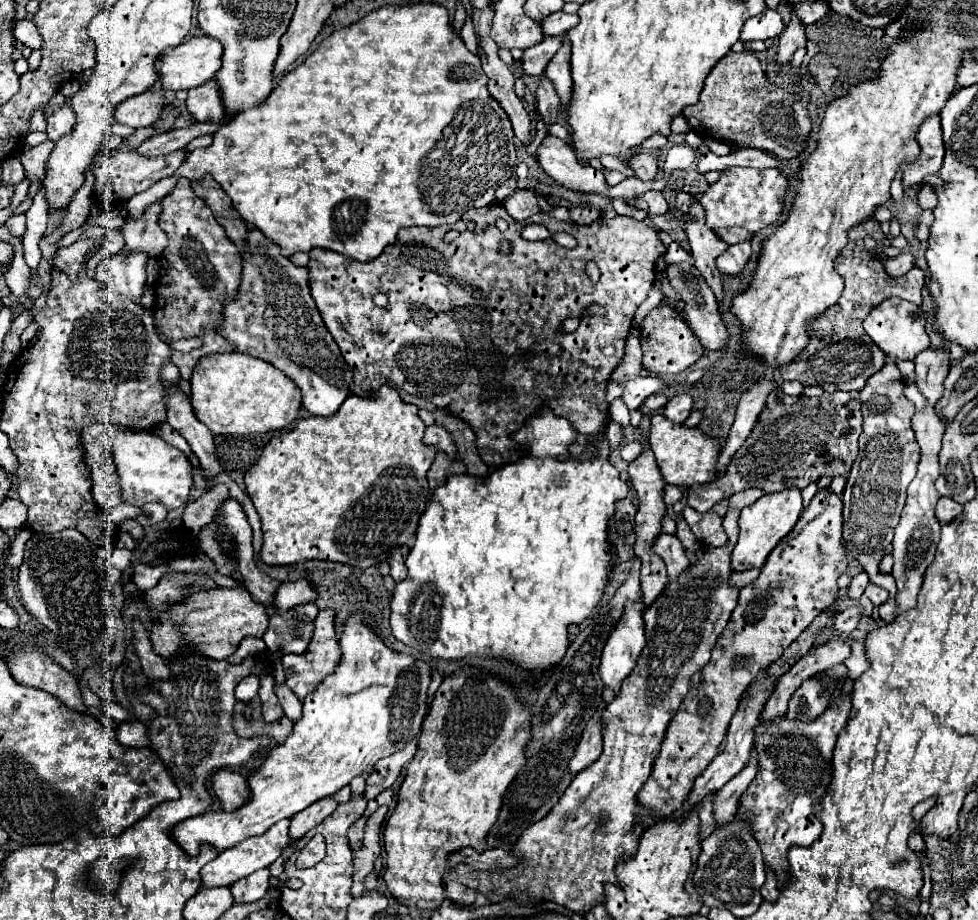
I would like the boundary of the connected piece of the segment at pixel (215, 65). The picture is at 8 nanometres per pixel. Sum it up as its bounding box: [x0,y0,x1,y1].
[159,35,223,91]

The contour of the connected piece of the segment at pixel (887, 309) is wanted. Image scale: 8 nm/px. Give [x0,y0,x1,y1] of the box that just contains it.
[863,297,929,359]

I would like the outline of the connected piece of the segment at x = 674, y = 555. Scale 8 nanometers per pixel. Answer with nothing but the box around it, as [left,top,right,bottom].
[653,533,691,579]

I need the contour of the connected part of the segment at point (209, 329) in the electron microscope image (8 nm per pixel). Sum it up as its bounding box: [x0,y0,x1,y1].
[153,179,241,381]

